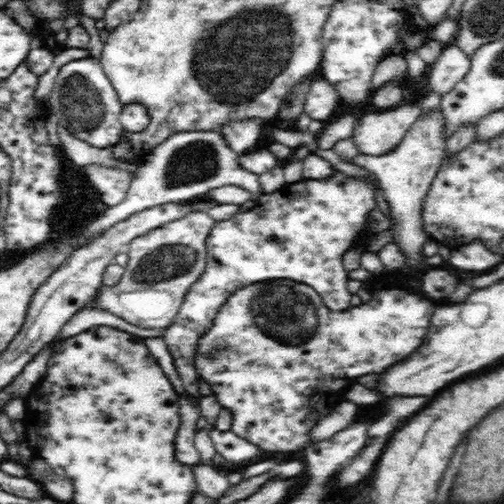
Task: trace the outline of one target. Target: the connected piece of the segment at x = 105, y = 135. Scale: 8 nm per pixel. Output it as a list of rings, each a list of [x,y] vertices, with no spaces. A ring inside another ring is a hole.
[[[88,56],[61,66],[49,102],[51,113],[58,117],[60,126],[74,137],[96,145],[96,148],[114,146],[123,136],[124,129],[120,123],[123,106],[98,58]]]

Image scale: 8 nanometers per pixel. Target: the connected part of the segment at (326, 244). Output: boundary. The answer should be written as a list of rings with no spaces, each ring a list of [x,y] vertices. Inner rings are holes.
[[[334,171],[332,176],[322,180],[301,180],[297,183],[285,183],[278,191],[263,193],[255,201],[255,205],[246,212],[234,214],[230,220],[221,220],[211,228],[206,240],[207,263],[204,272],[189,288],[184,302],[174,319],[174,322],[165,328],[163,339],[166,341],[174,365],[184,383],[186,395],[194,397],[200,402],[202,394],[198,391],[199,375],[194,367],[194,352],[198,340],[211,327],[219,308],[239,288],[273,279],[290,279],[311,286],[324,301],[324,304],[334,311],[343,311],[350,305],[351,292],[347,289],[349,282],[346,270],[342,268],[342,256],[350,250],[358,240],[364,244],[366,237],[362,237],[362,226],[370,210],[376,208],[376,185],[364,177],[352,177],[340,171]]]

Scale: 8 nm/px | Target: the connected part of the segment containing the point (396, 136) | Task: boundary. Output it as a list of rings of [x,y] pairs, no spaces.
[[[421,101],[402,102],[398,108],[387,111],[366,110],[358,118],[351,134],[359,154],[380,156],[400,144],[406,131],[422,111]]]

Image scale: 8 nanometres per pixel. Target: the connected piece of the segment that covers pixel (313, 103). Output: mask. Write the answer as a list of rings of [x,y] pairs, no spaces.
[[[318,76],[311,80],[303,110],[311,119],[326,122],[336,112],[338,100],[334,85]]]

